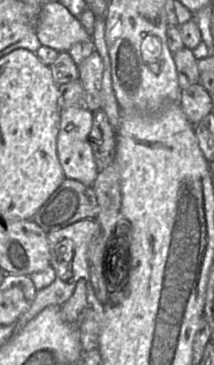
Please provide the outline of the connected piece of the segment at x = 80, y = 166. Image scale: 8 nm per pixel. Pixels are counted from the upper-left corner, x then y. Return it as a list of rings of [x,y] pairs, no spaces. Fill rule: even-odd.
[[[86,107],[63,108],[57,137],[57,155],[66,178],[92,186],[98,168],[90,143],[92,112]]]

